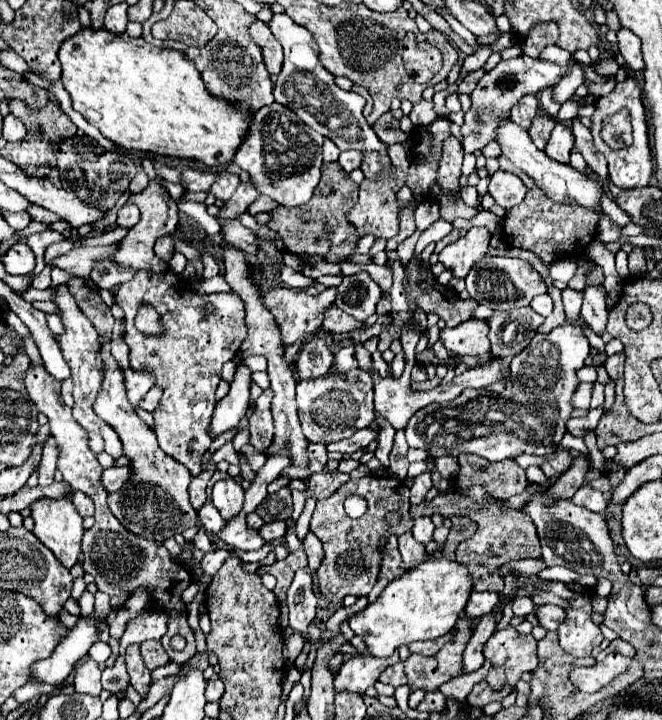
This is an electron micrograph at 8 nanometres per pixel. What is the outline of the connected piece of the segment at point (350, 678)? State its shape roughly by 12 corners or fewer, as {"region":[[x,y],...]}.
{"region":[[354,655],[334,677],[334,691],[366,693],[386,667],[400,661]]}

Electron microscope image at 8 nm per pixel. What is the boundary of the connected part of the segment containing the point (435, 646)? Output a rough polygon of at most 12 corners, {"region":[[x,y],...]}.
{"region":[[452,633],[436,641],[418,641],[408,645],[412,653],[432,655],[448,643]]}

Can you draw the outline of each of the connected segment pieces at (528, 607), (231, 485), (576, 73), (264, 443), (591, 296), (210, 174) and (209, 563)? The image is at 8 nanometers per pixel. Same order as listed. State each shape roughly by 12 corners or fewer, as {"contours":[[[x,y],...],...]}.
{"contours":[[[516,597],[512,607],[516,617],[532,613],[530,597]],[[232,477],[212,489],[212,503],[228,519],[242,511],[244,489]],[[582,63],[568,73],[554,87],[554,99],[564,103],[586,81]],[[272,389],[256,401],[250,417],[250,443],[264,451],[274,435]],[[602,285],[584,287],[580,315],[604,333],[608,309]],[[182,171],[186,191],[208,191],[216,171]],[[228,551],[206,553],[202,559],[204,573],[214,575],[220,569]]]}

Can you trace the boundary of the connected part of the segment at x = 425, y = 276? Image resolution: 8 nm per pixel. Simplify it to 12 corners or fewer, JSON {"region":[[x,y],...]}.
{"region":[[416,259],[406,265],[404,287],[412,313],[436,313],[454,327],[478,307]]}

